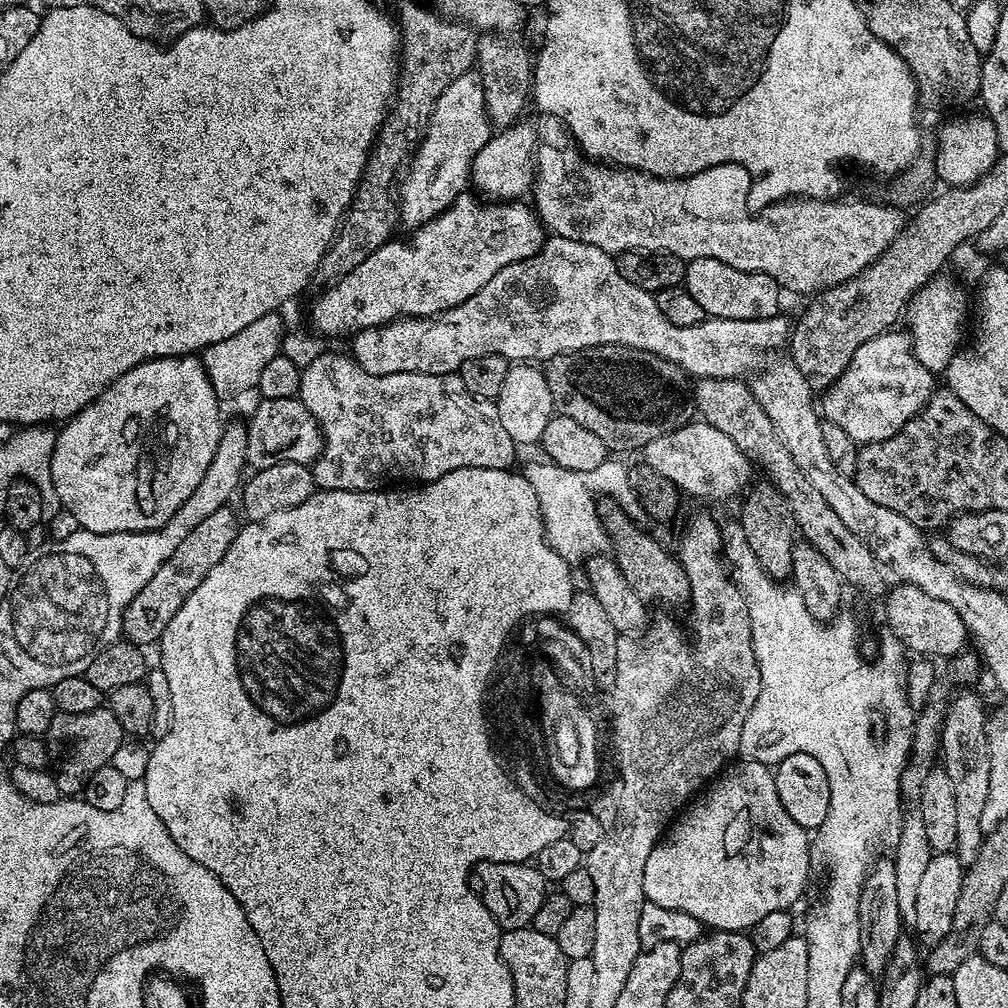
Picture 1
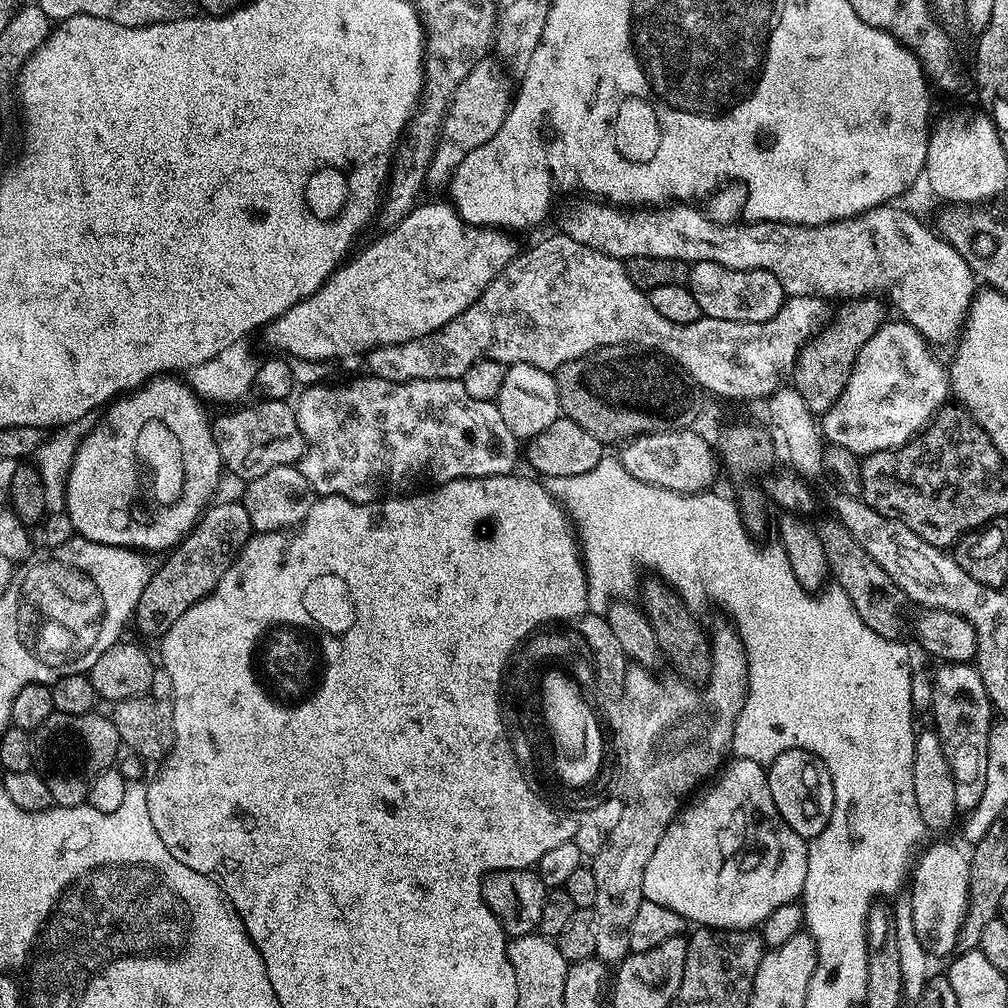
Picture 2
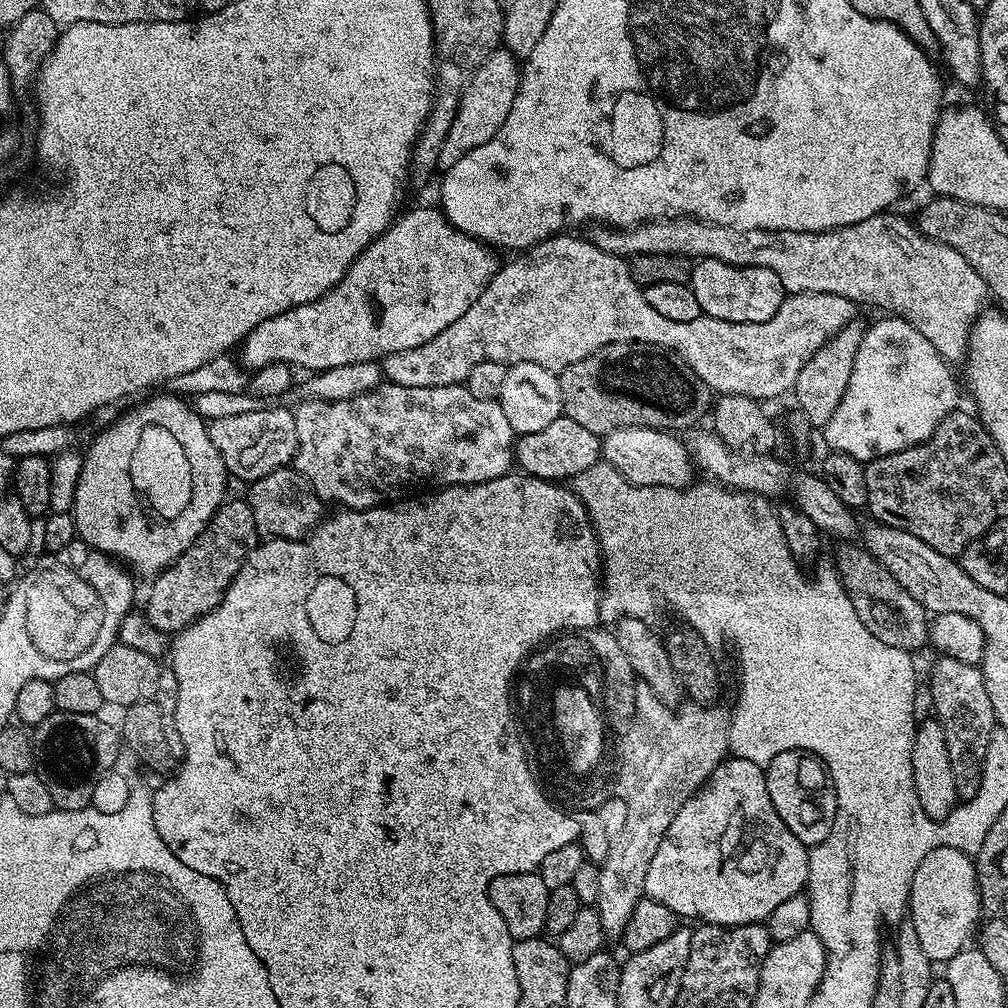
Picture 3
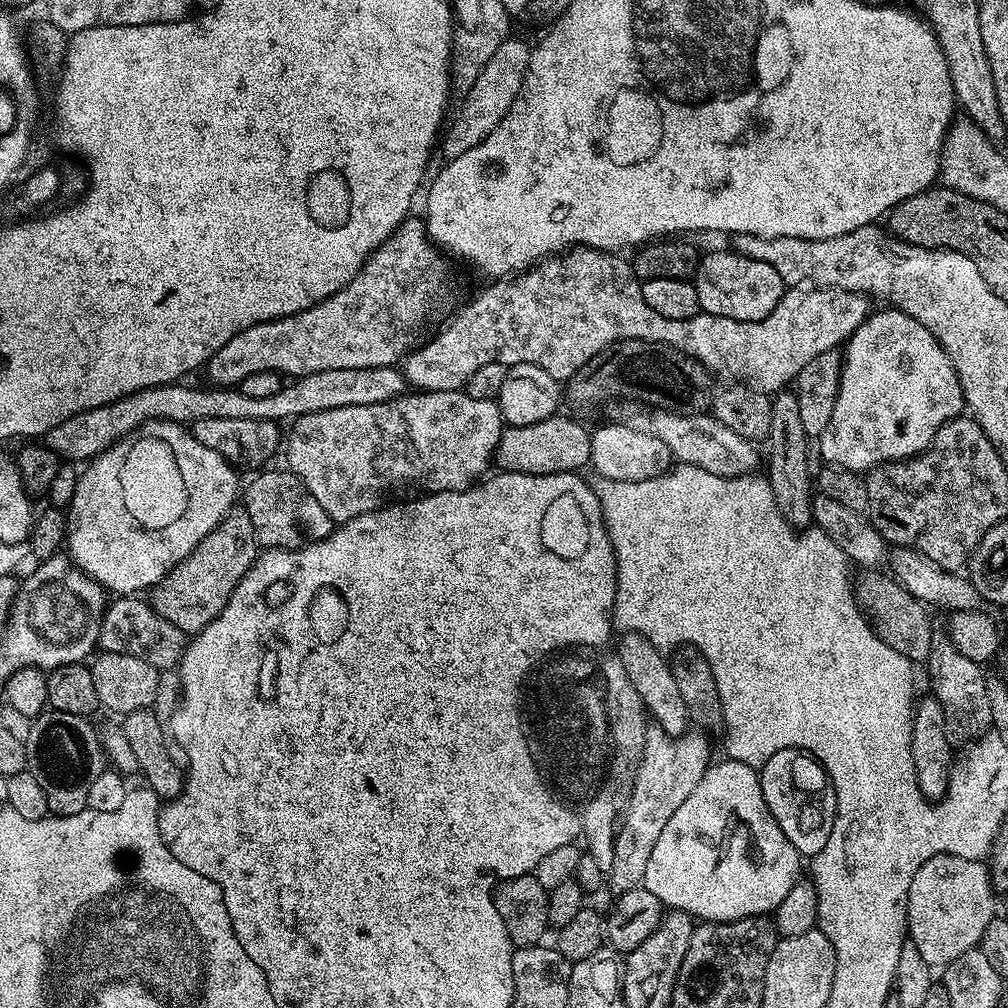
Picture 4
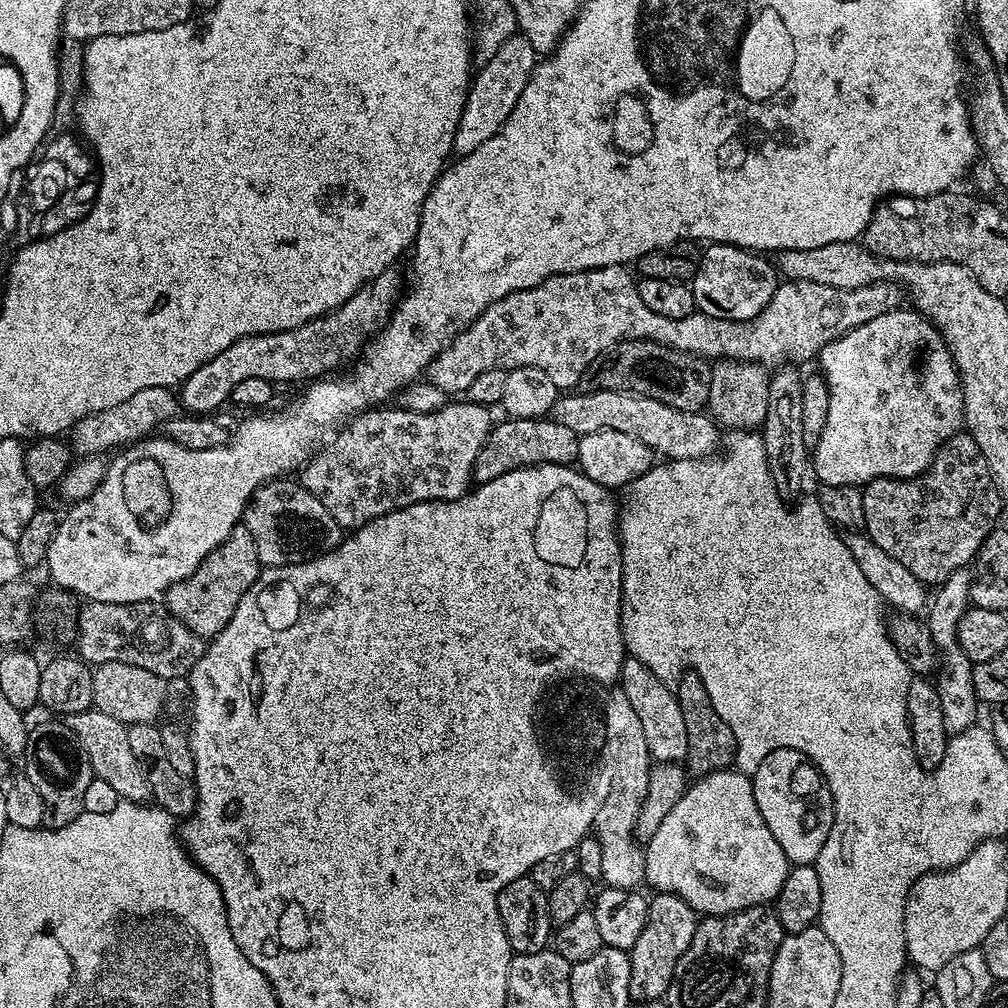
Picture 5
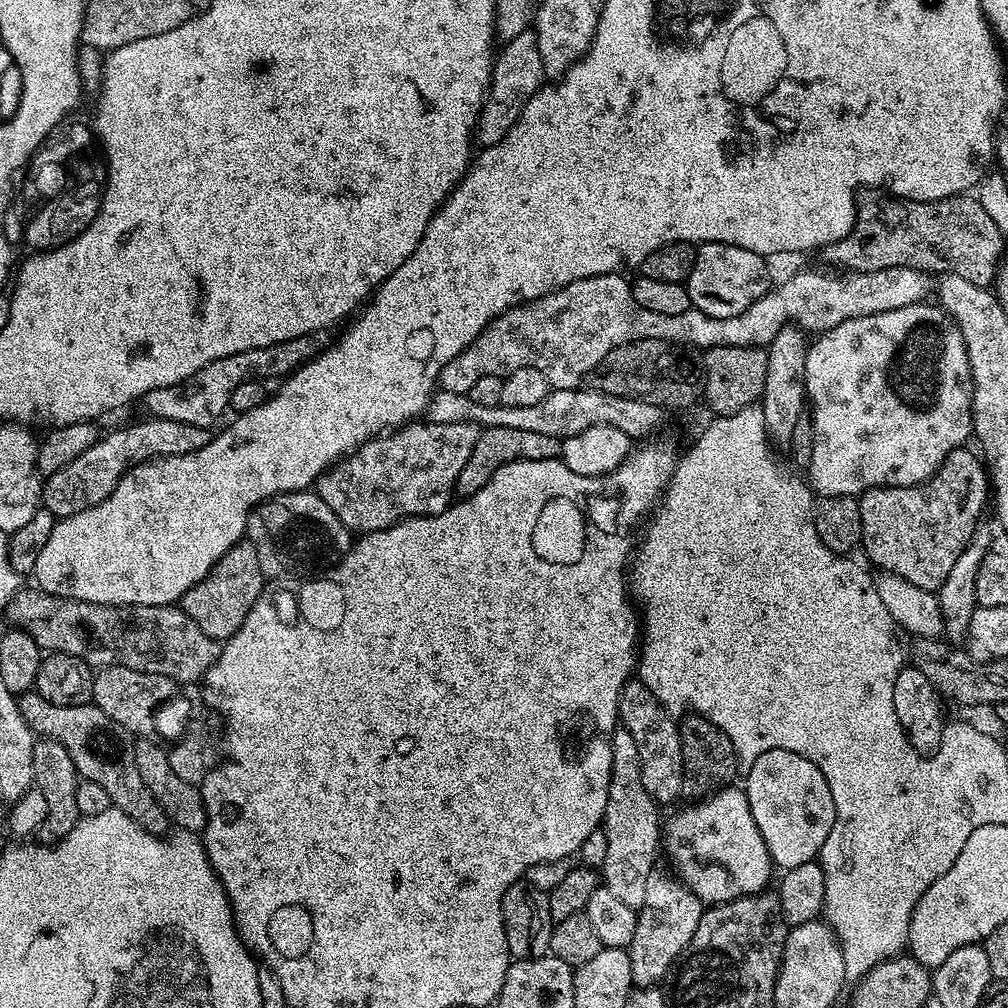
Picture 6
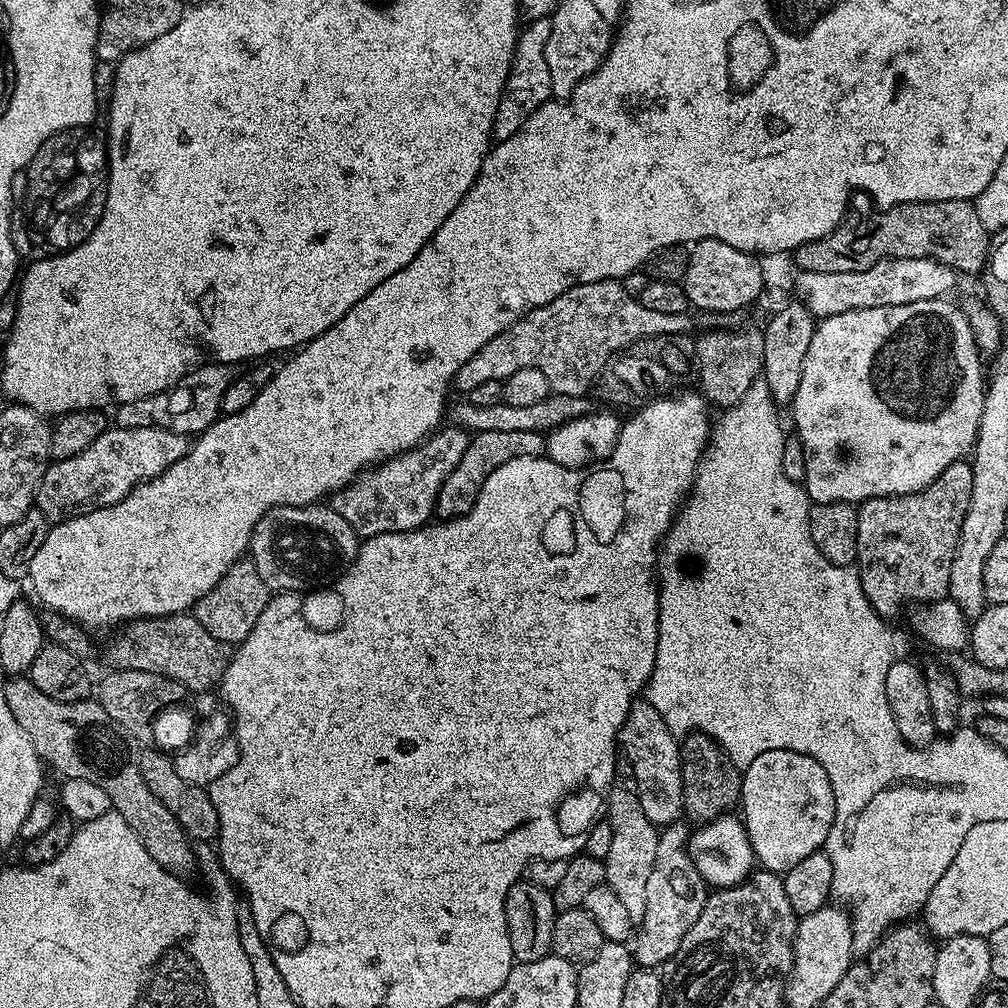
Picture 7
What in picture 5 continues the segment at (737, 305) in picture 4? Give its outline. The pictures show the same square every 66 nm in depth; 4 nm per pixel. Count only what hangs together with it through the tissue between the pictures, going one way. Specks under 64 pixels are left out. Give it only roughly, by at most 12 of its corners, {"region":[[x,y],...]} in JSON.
{"region":[[709,243],[690,281],[696,311],[749,320],[774,298],[767,255]]}

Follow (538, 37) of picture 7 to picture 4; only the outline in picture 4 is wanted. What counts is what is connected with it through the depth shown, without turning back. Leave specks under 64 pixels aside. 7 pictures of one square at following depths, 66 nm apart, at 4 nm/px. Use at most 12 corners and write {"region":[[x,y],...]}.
{"region":[[509,38],[443,133],[448,160],[490,138],[520,96],[529,45]]}

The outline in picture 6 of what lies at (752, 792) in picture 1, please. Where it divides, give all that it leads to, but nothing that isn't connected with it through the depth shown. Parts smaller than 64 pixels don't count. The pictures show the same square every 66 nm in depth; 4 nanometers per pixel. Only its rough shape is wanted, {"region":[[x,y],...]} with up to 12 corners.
{"region":[[743,787],[697,799],[662,832],[705,905],[769,887]]}

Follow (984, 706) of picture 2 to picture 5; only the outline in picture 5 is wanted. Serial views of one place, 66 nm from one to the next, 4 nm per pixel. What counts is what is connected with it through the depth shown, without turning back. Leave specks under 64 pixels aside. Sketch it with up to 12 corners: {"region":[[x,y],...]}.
{"region":[[954,570],[926,612],[950,734],[977,723],[974,665],[958,638],[972,574]]}

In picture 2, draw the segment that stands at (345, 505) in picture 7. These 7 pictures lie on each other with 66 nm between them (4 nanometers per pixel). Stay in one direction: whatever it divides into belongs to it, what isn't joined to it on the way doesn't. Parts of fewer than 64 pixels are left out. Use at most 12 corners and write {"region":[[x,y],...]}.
{"region":[[463,379],[316,384],[317,497],[365,504],[517,471]]}

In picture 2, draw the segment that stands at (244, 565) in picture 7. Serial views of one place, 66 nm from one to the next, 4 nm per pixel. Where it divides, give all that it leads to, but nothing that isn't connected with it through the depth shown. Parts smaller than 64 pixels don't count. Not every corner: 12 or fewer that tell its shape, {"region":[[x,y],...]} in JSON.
{"region":[[236,499],[215,504],[153,571],[134,613],[162,638],[253,536]]}

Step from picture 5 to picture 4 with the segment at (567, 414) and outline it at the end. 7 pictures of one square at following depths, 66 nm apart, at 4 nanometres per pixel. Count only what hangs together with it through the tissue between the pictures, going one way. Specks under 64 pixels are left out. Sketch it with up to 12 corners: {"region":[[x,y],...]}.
{"region":[[616,402],[611,419],[673,461],[747,476],[761,449],[711,414]]}

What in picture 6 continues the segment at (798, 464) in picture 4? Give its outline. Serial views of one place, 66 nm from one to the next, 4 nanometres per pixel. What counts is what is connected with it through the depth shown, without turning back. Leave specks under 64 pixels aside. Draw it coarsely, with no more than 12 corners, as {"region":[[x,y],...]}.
{"region":[[789,326],[768,345],[758,406],[773,445],[805,415],[809,337]]}

